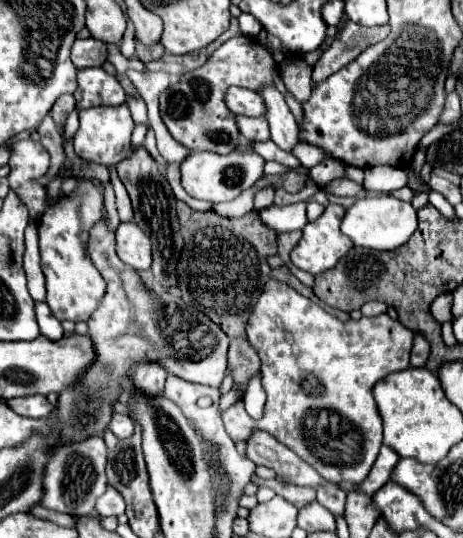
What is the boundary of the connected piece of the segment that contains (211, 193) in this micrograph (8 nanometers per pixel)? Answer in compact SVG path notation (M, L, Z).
M192 151L182 163L182 187L188 195L212 203L232 201L238 197L246 187L252 187L264 173L264 159L256 153L240 153L232 151L228 155L208 153L208 151Z

